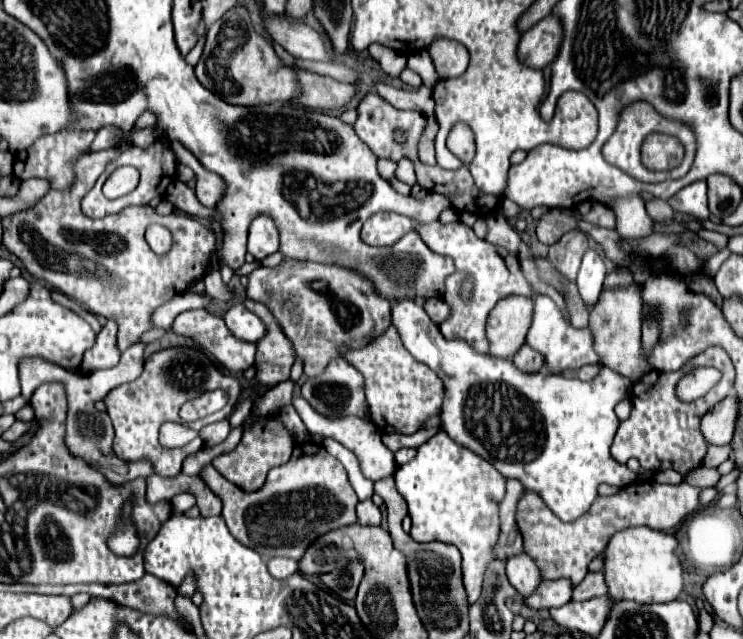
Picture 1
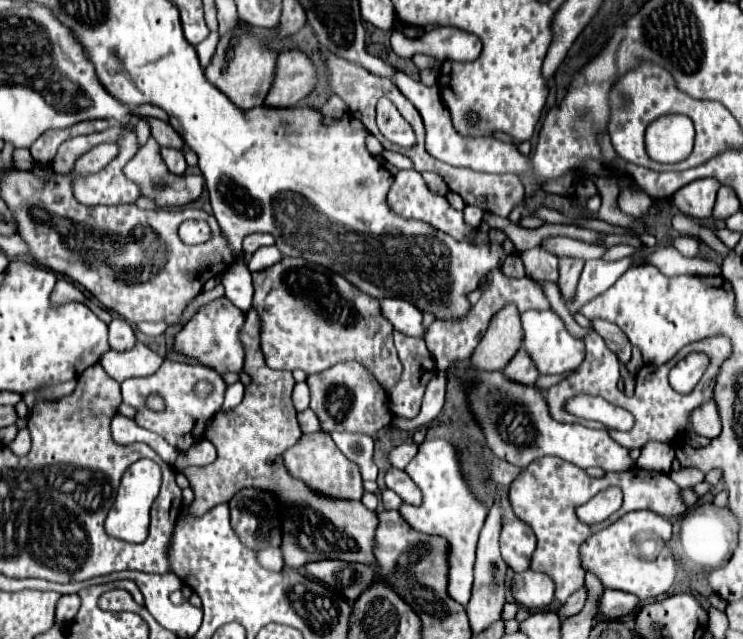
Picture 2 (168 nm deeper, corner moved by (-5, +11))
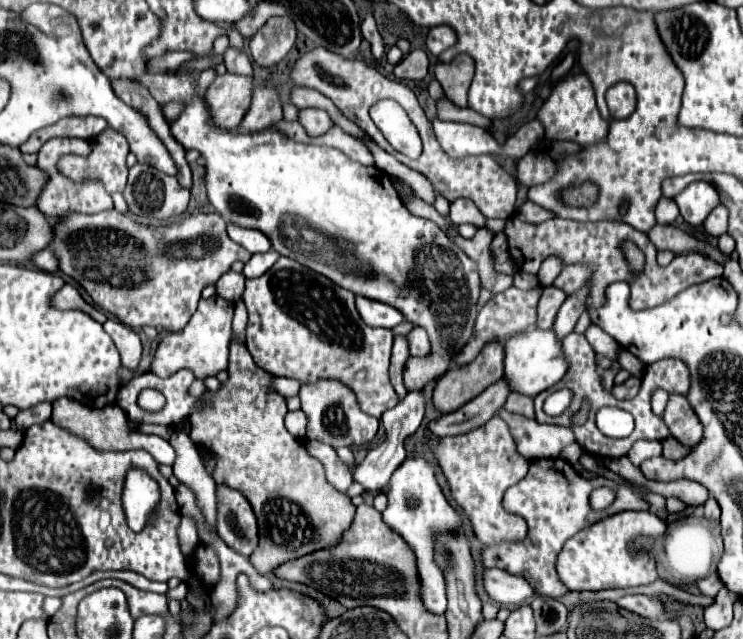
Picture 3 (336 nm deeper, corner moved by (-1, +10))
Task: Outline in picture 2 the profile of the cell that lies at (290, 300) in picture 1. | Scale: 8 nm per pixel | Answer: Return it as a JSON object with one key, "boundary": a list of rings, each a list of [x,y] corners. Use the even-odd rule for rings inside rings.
{"boundary":[[[282,257],[276,265],[252,273],[252,279],[254,279],[252,307],[258,309],[258,317],[262,317],[260,347],[264,361],[270,369],[280,371],[302,369],[306,375],[310,375],[330,369],[340,361],[358,361],[374,375],[374,379],[380,383],[384,391],[392,389],[398,383],[398,377],[402,375],[402,363],[398,361],[392,343],[394,327],[382,317],[378,299],[362,293],[342,275],[336,275],[324,267],[316,267],[314,263],[308,263],[304,259],[292,259],[292,257]]]}

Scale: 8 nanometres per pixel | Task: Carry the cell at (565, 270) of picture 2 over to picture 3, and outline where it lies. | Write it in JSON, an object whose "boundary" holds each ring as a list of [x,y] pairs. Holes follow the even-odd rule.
{"boundary":[[[546,286],[542,290],[542,296],[540,296],[540,302],[538,302],[538,326],[542,328],[552,328],[554,324],[554,318],[560,310],[560,306],[564,304],[566,300],[566,294],[556,288],[556,286]]]}

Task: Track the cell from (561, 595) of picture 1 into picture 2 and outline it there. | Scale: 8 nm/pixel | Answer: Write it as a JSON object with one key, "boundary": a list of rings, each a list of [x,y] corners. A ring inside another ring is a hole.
{"boundary":[[[530,569],[522,573],[514,573],[510,591],[516,603],[526,609],[544,609],[554,599],[552,579],[544,573],[530,571]]]}

